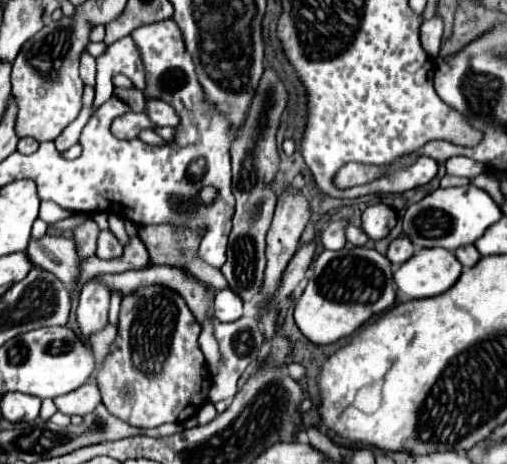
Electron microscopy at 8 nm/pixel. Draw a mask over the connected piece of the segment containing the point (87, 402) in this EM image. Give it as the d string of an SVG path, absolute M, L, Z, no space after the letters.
M83 384L75 392L57 396L53 402L61 414L85 416L95 410L95 406L101 402L101 396L99 396L99 388L95 384Z

